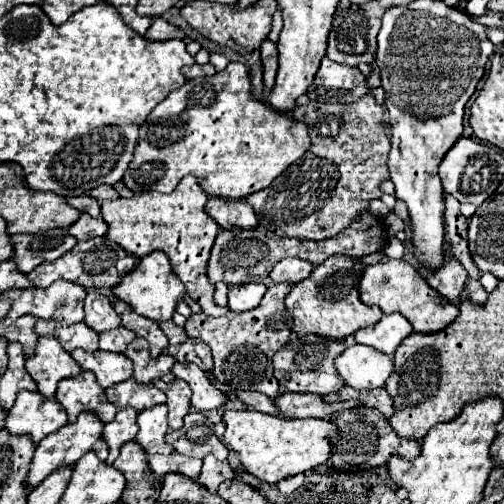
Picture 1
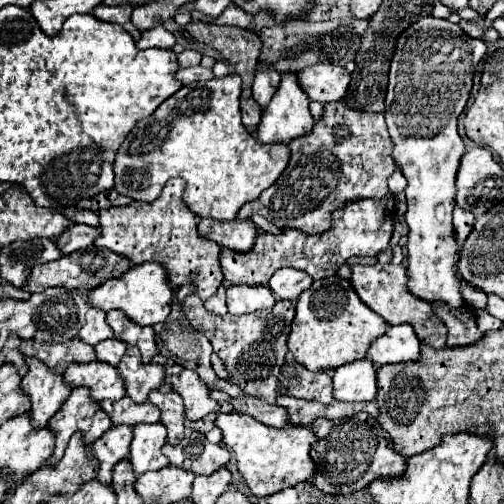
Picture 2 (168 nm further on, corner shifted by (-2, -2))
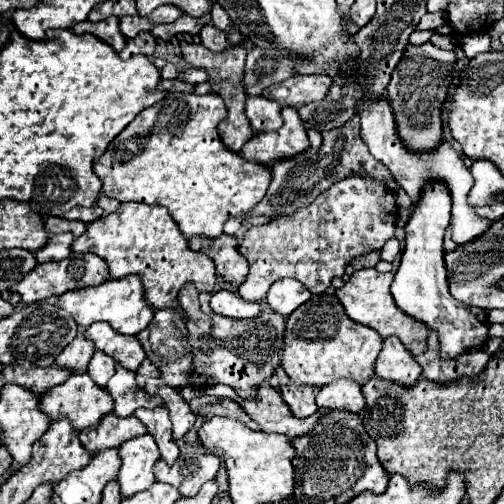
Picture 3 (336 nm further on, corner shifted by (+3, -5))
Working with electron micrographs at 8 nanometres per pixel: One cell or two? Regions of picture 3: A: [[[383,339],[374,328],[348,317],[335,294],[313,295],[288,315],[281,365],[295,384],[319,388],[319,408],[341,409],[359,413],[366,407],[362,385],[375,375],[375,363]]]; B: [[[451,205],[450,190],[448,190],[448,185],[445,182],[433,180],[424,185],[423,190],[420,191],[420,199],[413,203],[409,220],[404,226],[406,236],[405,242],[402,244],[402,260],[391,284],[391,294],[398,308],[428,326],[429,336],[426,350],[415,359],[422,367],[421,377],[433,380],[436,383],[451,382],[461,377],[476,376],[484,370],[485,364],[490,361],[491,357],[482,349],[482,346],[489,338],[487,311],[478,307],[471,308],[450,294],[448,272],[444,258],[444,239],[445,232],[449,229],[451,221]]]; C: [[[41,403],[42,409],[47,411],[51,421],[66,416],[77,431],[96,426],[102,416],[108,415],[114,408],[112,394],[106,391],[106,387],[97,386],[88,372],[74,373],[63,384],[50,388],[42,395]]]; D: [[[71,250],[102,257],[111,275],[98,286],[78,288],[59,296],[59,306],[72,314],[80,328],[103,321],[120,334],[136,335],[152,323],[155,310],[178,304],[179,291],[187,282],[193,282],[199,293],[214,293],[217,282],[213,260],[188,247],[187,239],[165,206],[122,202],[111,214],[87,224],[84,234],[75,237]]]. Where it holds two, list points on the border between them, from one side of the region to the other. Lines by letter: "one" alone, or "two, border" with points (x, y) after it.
A: two, border (361, 385), (355, 379), (340, 377), (330, 383), (325, 383), (319, 389)
B: two, border (429, 329), (436, 332), (438, 352), (444, 358), (451, 358), (469, 347), (481, 347)
C: one
D: two, border (111, 277), (121, 277), (135, 273), (141, 279), (145, 298), (155, 309)

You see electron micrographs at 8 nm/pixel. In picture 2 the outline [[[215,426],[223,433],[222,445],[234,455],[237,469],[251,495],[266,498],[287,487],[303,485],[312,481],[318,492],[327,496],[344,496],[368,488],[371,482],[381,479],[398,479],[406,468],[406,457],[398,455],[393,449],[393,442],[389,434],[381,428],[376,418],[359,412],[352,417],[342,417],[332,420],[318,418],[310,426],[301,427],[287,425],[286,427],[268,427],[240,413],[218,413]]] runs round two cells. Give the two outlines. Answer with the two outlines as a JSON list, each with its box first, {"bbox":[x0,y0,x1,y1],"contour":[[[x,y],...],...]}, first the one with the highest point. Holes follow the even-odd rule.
[{"bbox":[215,412,316,498],"contour":[[[237,412],[218,414],[215,426],[223,433],[222,445],[234,455],[237,469],[249,487],[251,495],[266,498],[287,487],[302,486],[312,480],[315,463],[310,457],[310,452],[316,435],[310,426],[268,427],[249,415]]]},{"bbox":[310,412,406,497],"contour":[[[359,412],[337,420],[318,418],[310,428],[316,435],[310,452],[315,463],[311,481],[321,494],[330,497],[351,495],[368,488],[373,481],[398,479],[405,472],[406,457],[397,454],[389,434],[369,414]]]}]

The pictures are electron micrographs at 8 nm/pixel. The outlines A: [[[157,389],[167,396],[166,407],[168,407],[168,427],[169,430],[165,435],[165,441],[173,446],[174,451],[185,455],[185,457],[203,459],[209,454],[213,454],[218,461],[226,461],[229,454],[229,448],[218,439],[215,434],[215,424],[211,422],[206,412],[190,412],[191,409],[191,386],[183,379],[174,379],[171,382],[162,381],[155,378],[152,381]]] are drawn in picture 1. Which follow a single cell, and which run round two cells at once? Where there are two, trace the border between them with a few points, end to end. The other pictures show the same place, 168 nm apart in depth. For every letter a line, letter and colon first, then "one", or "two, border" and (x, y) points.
A: two, border (189, 411), (183, 418), (181, 426), (177, 429), (169, 430)

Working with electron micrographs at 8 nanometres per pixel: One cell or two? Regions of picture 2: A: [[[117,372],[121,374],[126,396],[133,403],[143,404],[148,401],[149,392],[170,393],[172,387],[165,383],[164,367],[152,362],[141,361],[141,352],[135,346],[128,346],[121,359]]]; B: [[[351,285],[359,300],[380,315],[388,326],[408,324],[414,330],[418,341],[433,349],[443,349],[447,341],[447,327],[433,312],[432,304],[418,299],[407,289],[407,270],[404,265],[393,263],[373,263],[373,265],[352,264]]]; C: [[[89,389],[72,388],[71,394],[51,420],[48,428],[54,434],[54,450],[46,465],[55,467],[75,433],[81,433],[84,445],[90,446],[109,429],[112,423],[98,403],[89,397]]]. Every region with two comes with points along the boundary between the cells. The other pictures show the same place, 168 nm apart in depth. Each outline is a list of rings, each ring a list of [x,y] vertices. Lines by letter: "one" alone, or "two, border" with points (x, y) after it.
A: one
B: one
C: one

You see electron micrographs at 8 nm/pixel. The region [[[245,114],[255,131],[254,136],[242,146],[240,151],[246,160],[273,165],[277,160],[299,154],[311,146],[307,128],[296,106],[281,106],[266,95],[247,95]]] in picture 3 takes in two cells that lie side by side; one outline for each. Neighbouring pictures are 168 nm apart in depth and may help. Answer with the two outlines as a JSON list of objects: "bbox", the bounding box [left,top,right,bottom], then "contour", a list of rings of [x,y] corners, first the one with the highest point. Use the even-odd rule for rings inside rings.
[{"bbox":[245,95,282,133],"contour":[[[247,95],[245,114],[255,133],[279,130],[282,127],[281,105],[266,95]]]},{"bbox":[240,106,311,165],"contour":[[[281,106],[280,115],[283,121],[282,127],[280,127],[279,130],[255,133],[254,136],[242,146],[240,154],[243,158],[251,162],[273,165],[277,160],[299,154],[311,146],[306,132],[307,128],[302,118],[300,118],[298,107]]]}]

